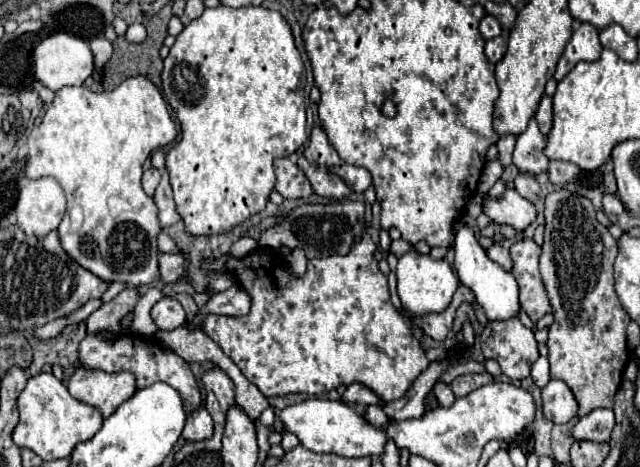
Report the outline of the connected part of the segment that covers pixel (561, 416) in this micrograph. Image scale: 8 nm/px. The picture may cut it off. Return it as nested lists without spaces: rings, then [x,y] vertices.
[[[550,380],[542,388],[542,406],[544,416],[554,424],[564,424],[572,420],[578,412],[578,402],[572,390],[562,380]]]

